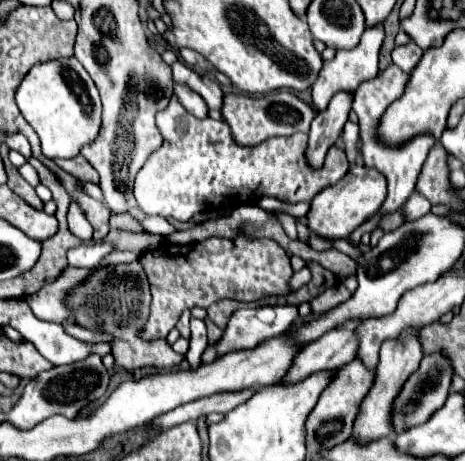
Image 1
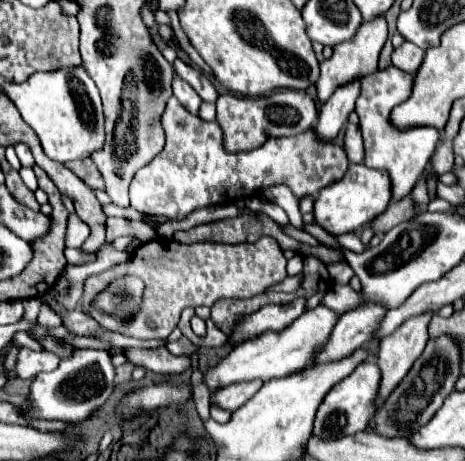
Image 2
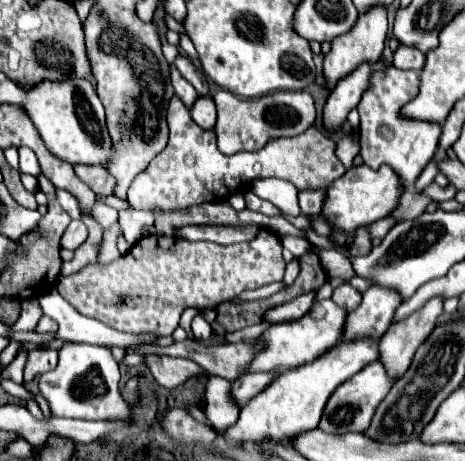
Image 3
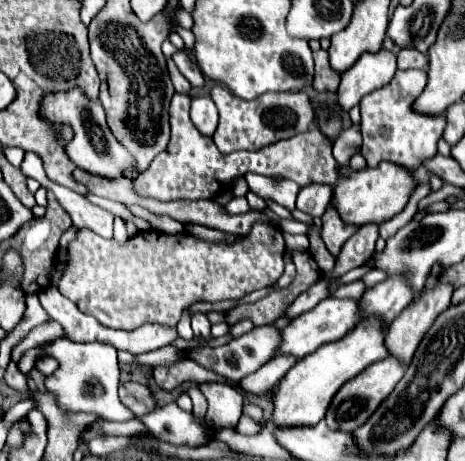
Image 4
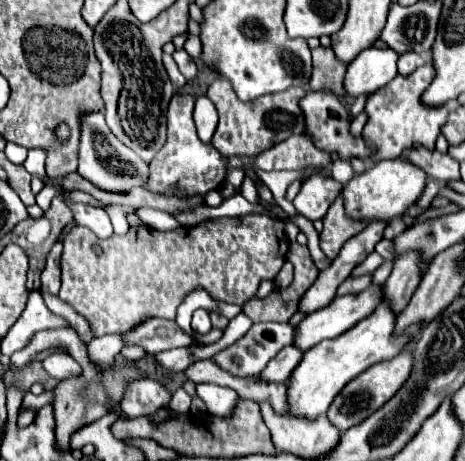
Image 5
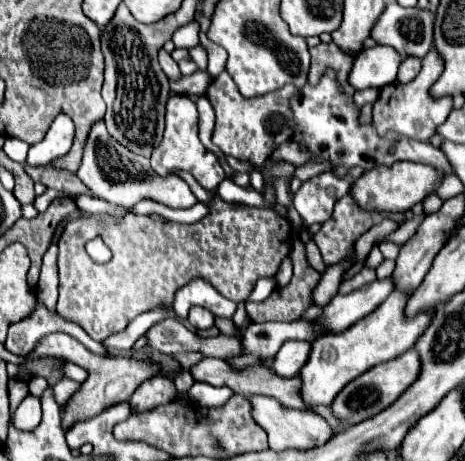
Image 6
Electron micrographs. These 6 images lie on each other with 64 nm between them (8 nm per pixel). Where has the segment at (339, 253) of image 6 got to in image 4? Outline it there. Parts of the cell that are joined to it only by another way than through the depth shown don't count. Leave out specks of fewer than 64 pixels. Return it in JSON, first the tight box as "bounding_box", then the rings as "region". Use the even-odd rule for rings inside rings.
{"bounding_box":[322,204,358,256],"region":[[[330,204],[322,216],[322,240],[328,248],[328,252],[337,256],[345,242],[358,230],[354,224],[342,224],[342,218],[338,216],[334,204]]]}

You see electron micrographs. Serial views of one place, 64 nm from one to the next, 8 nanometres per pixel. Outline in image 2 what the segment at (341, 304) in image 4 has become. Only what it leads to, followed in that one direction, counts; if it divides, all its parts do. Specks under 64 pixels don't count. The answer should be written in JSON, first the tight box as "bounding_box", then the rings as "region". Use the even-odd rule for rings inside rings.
{"bounding_box":[206,304,340,388],"region":[[[322,304],[314,310],[306,310],[298,320],[294,320],[284,332],[264,332],[264,336],[256,336],[256,340],[248,340],[244,344],[238,344],[226,358],[222,358],[216,366],[212,366],[206,374],[208,388],[228,386],[234,382],[246,382],[246,380],[272,380],[280,376],[288,376],[292,372],[300,372],[308,360],[312,360],[312,348],[320,348],[320,340],[332,332],[332,324],[336,324],[340,316],[334,314],[330,308],[324,308]]]}

